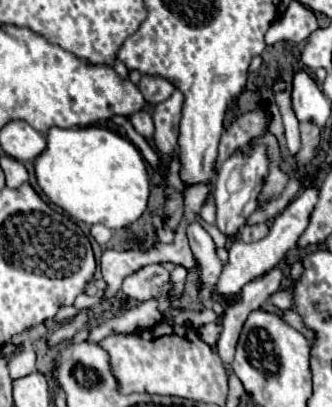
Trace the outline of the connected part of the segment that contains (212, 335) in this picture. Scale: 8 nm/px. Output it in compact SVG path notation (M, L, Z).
M216 322L202 325L198 328L201 339L209 346L215 345L222 332L222 326Z

